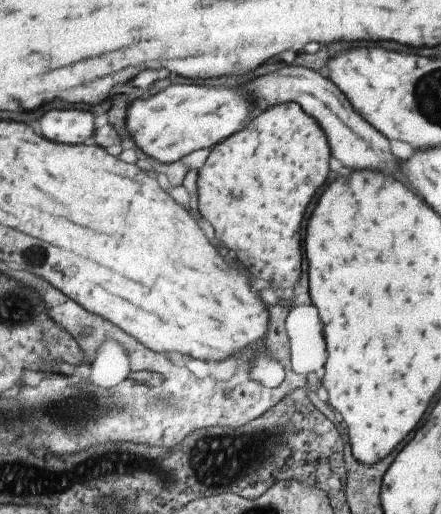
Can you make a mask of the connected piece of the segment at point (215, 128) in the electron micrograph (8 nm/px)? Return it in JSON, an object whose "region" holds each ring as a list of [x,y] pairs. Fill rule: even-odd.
{"region":[[[190,84],[168,86],[146,100],[136,98],[126,104],[123,126],[130,140],[138,150],[162,164],[174,162],[192,151],[214,146],[218,140],[228,138],[244,126],[244,118],[255,108],[235,88],[208,88]]]}

